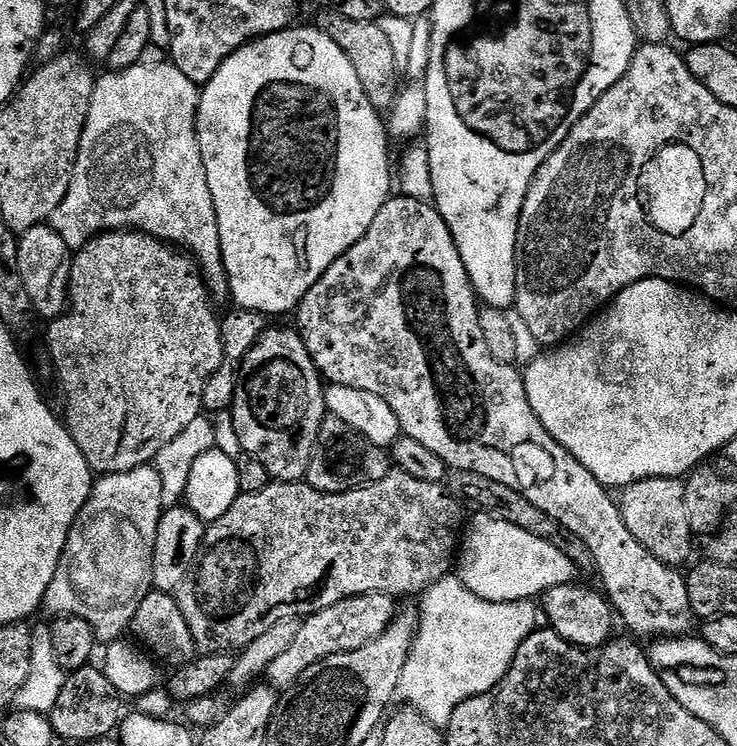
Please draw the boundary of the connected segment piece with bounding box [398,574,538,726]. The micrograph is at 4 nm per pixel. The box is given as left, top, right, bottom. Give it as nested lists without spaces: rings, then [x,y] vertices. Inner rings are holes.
[[[454,574],[443,576],[436,584],[431,584],[428,591],[423,593],[421,604],[418,604],[418,611],[421,615],[420,628],[416,632],[416,640],[412,644],[410,654],[406,658],[406,666],[402,666],[402,678],[398,678],[398,696],[404,699],[403,703],[409,708],[420,711],[431,724],[437,726],[446,726],[450,722],[450,718],[454,714],[454,710],[458,710],[458,706],[462,706],[462,702],[466,702],[475,696],[486,694],[490,690],[494,690],[494,686],[498,686],[498,682],[502,682],[502,678],[510,670],[510,666],[514,662],[514,658],[518,654],[518,646],[522,646],[522,642],[526,642],[529,634],[537,631],[536,616],[538,620],[538,608],[532,600],[519,600],[518,602],[486,602],[482,598],[478,598],[478,594],[470,594],[470,590],[466,590],[466,586],[462,586],[460,579]]]

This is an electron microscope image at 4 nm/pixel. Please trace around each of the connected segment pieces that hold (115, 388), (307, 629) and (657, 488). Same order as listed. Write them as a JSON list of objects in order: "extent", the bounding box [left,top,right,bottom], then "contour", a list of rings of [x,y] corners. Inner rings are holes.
[{"extent":[48,230,225,473],"contour":[[[139,230],[102,232],[75,253],[66,311],[49,323],[48,352],[64,391],[62,419],[93,473],[129,472],[151,465],[161,449],[159,443],[152,443],[159,436],[172,440],[190,426],[192,403],[202,396],[202,380],[196,375],[204,368],[203,375],[212,376],[225,359],[222,320],[212,309],[203,278],[191,255]]]},{"extent":[266,592,398,690],"contour":[[[371,592],[365,596],[349,596],[347,600],[314,613],[301,623],[298,638],[294,638],[294,642],[290,642],[290,646],[286,646],[286,650],[278,654],[274,662],[270,662],[266,673],[267,683],[277,690],[293,687],[296,679],[306,674],[310,666],[331,656],[358,650],[374,638],[378,638],[387,630],[397,611],[398,604],[393,597]]]},{"extent":[618,476,694,566],"contour":[[[663,476],[652,480],[639,480],[623,489],[619,497],[618,507],[620,516],[626,522],[630,534],[638,538],[638,542],[654,558],[664,564],[680,566],[680,563],[692,552],[692,539],[694,533],[688,515],[684,509],[684,480]]]}]

